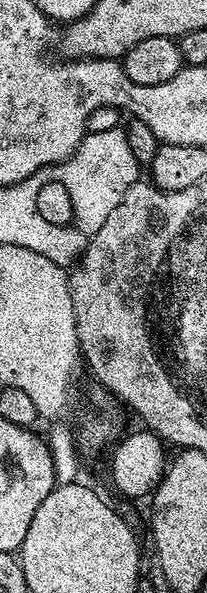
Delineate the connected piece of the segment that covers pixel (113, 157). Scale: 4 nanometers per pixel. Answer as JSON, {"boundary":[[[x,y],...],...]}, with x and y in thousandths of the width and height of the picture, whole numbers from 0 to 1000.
{"boundary":[[[580,214],[512,223],[415,224],[348,263],[266,278],[188,283],[188,293],[227,293],[232,307],[304,310],[338,325],[362,381],[425,398],[498,381],[623,315],[676,302],[671,288],[681,278],[643,263],[609,221]]]}

